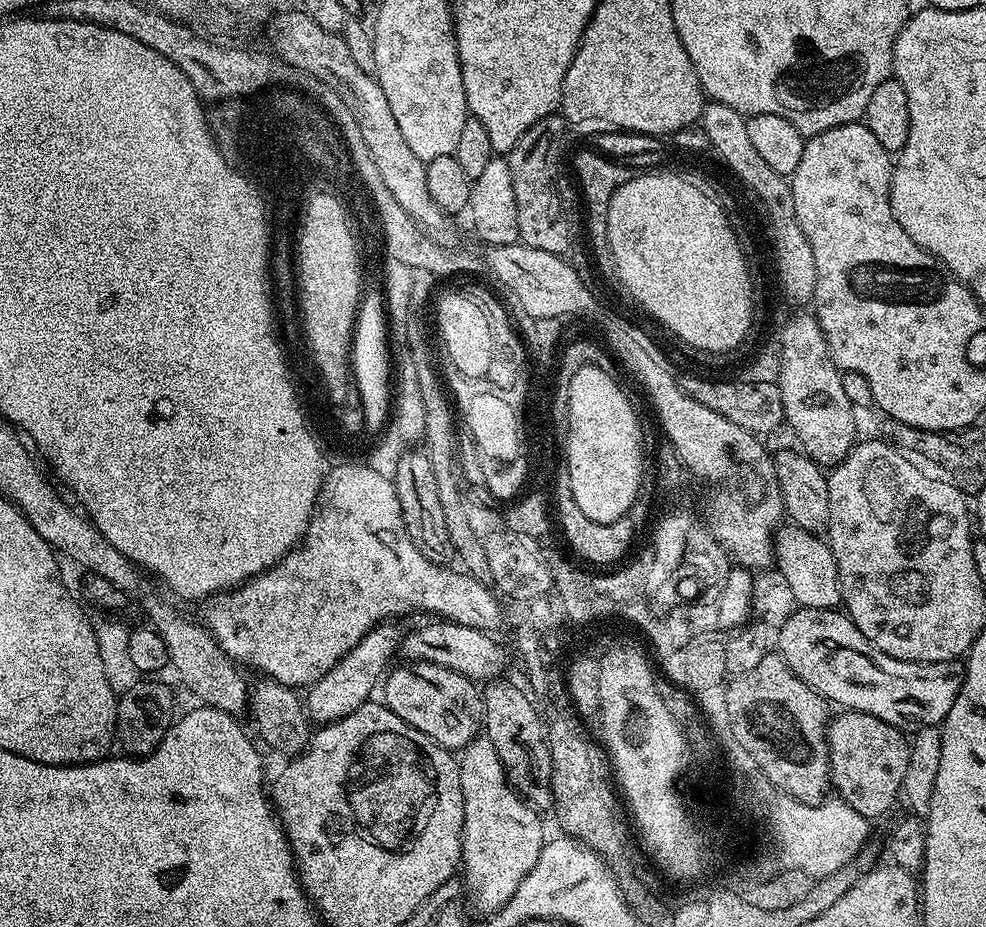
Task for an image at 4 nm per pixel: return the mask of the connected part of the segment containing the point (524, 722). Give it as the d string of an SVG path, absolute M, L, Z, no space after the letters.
M496 678L485 683L482 688L482 728L486 737L494 744L498 758L507 769L508 779L512 786L530 802L544 801L546 787L552 781L552 771L548 768L547 753L540 743L539 720L540 708L533 697L523 687L504 678Z

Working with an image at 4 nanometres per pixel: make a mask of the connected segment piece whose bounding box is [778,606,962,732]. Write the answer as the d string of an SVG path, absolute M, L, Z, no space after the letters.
M797 607L788 613L786 622L778 629L780 635L779 655L790 666L790 670L806 686L810 686L833 705L841 709L870 714L881 718L904 732L917 732L921 728L941 725L950 712L954 700L960 693L962 676L953 663L912 663L909 660L890 658L888 654L874 647L849 617L831 608Z

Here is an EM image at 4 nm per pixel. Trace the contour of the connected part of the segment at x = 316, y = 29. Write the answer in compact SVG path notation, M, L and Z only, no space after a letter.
M303 10L295 11L281 13L278 18L283 25L284 56L301 67L334 77L340 92L349 92L340 104L347 107L358 122L362 130L362 142L366 142L366 150L370 150L370 156L374 158L378 177L387 180L389 189L397 196L397 200L419 217L421 228L432 233L435 228L440 227L441 217L445 212L438 206L438 202L434 202L434 198L430 198L430 190L426 190L425 161L420 160L418 154L410 150L410 146L406 146L406 138L402 138L402 130L398 130L398 121L390 110L390 102L386 102L386 94L382 94L382 86L373 73L358 70L350 50L346 50L343 35L322 30L322 26L318 26L318 22L311 20Z

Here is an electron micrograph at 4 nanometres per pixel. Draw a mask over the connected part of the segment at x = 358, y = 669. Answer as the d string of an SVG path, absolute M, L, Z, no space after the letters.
M385 622L377 624L338 661L318 682L314 682L308 689L306 695L306 711L317 725L323 726L332 723L334 720L341 720L346 714L358 710L358 706L369 703L373 699L372 691L377 691L382 677L389 671L393 663L392 654L401 647L402 629L399 623Z

